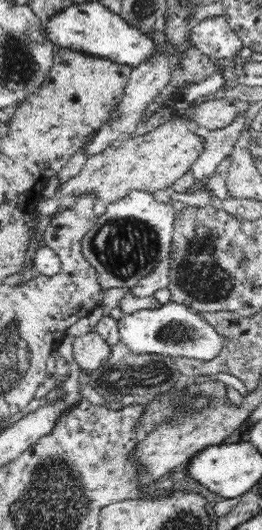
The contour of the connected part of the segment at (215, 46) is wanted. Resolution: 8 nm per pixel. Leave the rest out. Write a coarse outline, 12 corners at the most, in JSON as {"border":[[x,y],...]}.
{"border":[[225,16],[193,26],[194,47],[214,60],[243,43]]}

